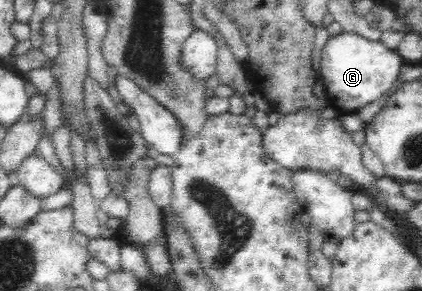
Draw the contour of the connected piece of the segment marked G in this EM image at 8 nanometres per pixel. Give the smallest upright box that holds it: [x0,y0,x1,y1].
[319,32,404,113]

